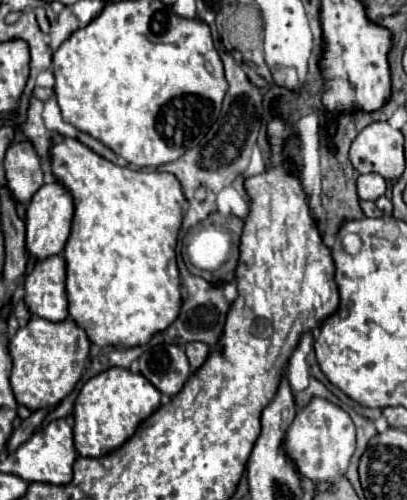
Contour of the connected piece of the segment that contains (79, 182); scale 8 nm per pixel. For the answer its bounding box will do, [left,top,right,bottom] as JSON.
[50,136,184,348]

